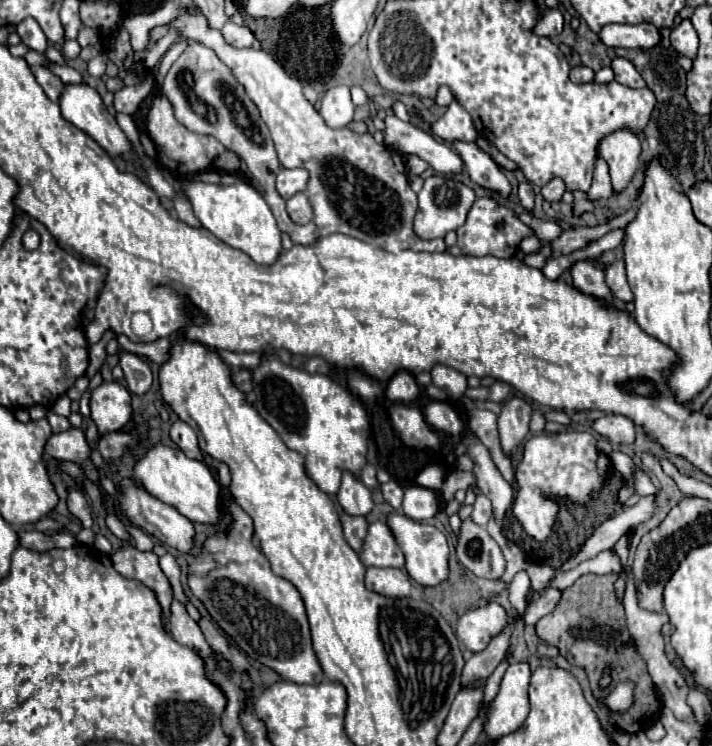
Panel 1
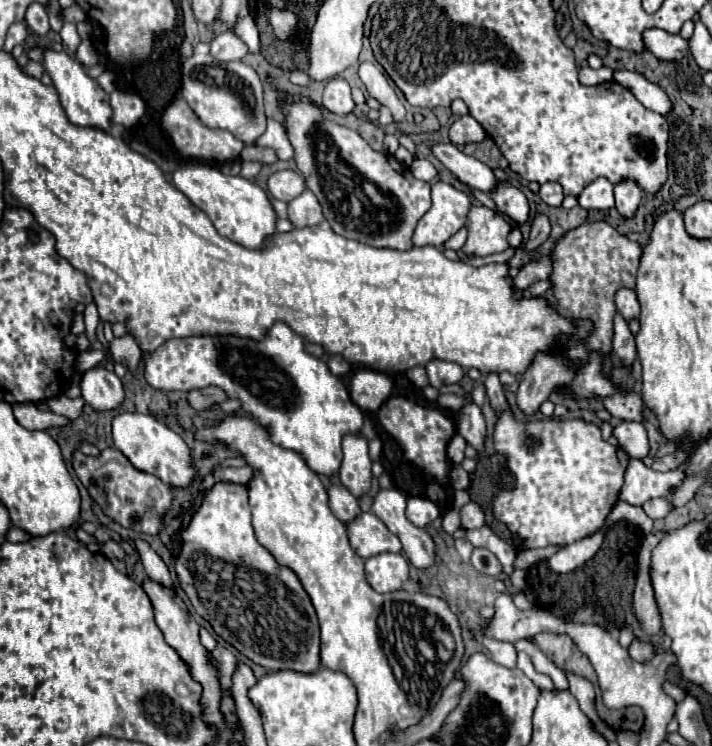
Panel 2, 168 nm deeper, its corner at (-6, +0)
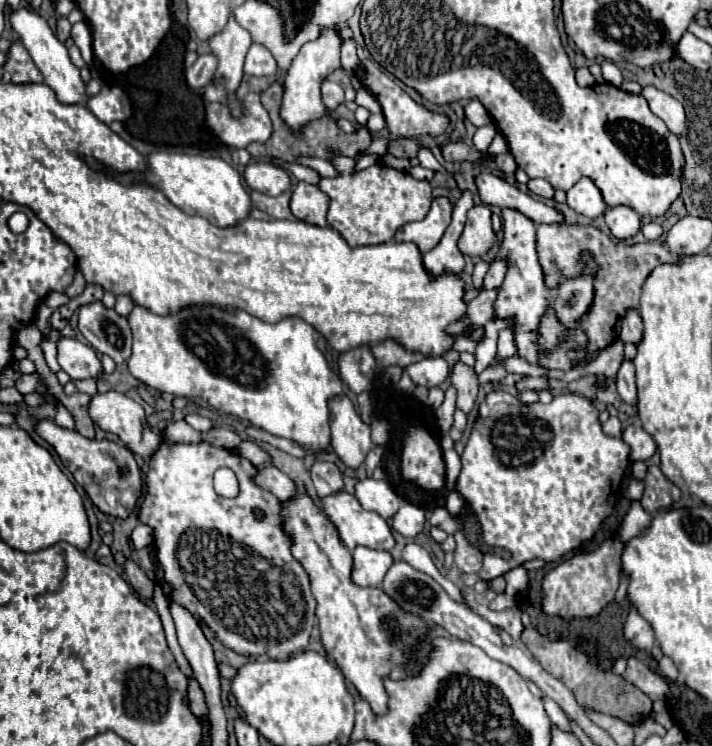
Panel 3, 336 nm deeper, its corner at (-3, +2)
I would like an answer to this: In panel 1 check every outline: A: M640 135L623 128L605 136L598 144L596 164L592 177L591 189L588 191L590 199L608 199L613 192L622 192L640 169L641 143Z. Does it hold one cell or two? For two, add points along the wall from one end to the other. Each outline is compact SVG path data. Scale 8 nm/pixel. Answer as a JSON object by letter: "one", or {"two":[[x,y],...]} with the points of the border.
{"A":{"two":[[598,156],[608,166],[609,182],[614,191]]}}

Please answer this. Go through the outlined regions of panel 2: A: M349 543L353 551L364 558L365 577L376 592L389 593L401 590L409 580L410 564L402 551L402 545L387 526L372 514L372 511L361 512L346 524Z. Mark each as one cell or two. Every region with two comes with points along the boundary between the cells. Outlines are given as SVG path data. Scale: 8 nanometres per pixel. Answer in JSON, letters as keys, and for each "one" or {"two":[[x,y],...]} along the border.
{"A":{"two":[[402,553],[384,551],[364,559]]}}

